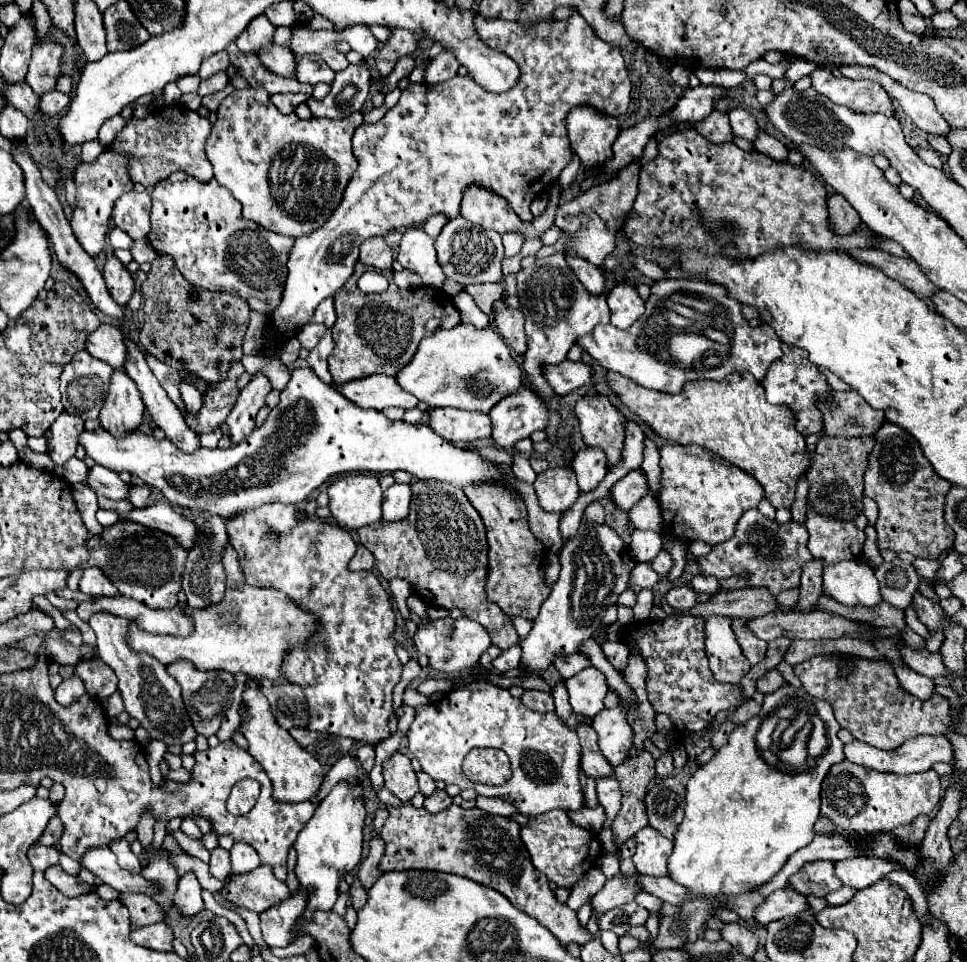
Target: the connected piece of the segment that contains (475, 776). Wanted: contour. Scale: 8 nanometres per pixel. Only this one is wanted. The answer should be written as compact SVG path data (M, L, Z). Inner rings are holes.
M473 749L463 761L463 773L473 783L503 785L511 779L511 763L499 749Z

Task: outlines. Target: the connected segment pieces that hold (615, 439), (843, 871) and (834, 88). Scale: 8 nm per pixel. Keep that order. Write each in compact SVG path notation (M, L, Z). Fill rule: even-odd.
M603 395L579 397L575 403L581 435L585 445L597 445L605 451L609 465L621 459L625 441L625 419Z
M865 855L865 857L855 857L849 861L835 863L837 877L843 881L843 885L853 887L853 889L865 889L873 885L877 879L885 877L889 871L902 869L899 863L885 861L875 855Z
M817 69L811 75L813 89L833 103L845 105L857 113L881 113L887 117L895 117L893 101L887 91L875 81L851 81L837 79L825 69Z

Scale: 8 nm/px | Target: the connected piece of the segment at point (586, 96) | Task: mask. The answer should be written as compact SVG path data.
M573 13L565 21L537 21L527 25L477 15L475 31L487 47L509 53L509 57L519 65L521 77L517 85L495 95L487 93L469 77L453 77L439 85L413 83L401 93L397 105L389 109L381 121L359 125L353 135L353 155L359 167L353 173L339 207L321 229L295 241L287 261L289 275L283 301L279 309L271 313L271 325L277 333L277 342L284 342L290 335L295 335L313 317L317 305L341 289L353 273L359 259L359 247L365 239L387 235L389 231L401 227L421 227L435 213L449 219L459 217L461 197L469 185L479 185L501 195L523 221L531 221L533 215L529 205L537 197L537 189L551 185L571 161L569 141L565 137L565 115L569 109L589 105L599 113L613 117L627 111L631 81L627 77L621 49L597 39L579 13Z

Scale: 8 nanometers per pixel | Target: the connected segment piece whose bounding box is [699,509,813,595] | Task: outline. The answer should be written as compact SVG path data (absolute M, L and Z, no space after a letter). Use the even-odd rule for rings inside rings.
M749 509L741 515L737 523L737 531L729 541L715 545L713 551L705 557L699 557L699 569L703 575L713 575L717 579L727 579L741 573L751 573L749 581L753 587L767 585L773 595L787 591L799 585L801 567L805 561L811 561L811 551L807 549L809 533L803 525L791 521L787 525L779 525L763 517L757 509Z

